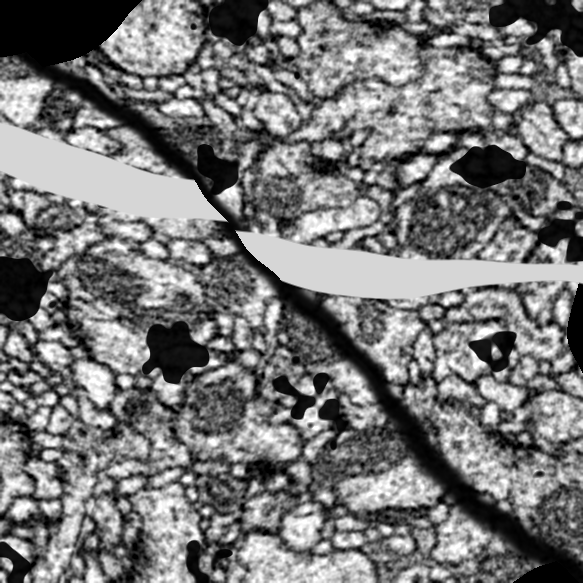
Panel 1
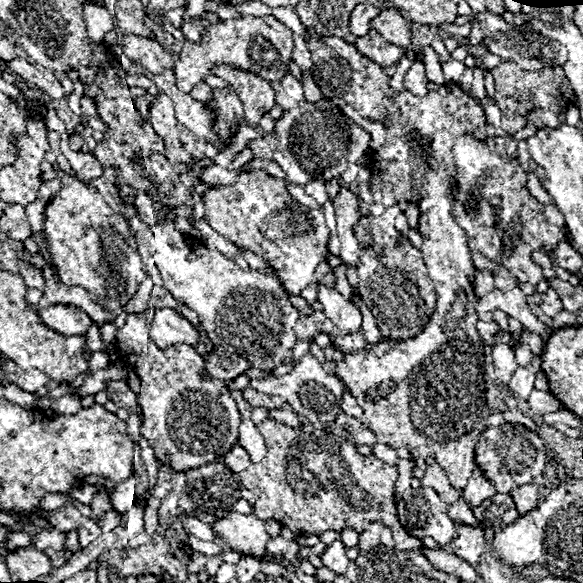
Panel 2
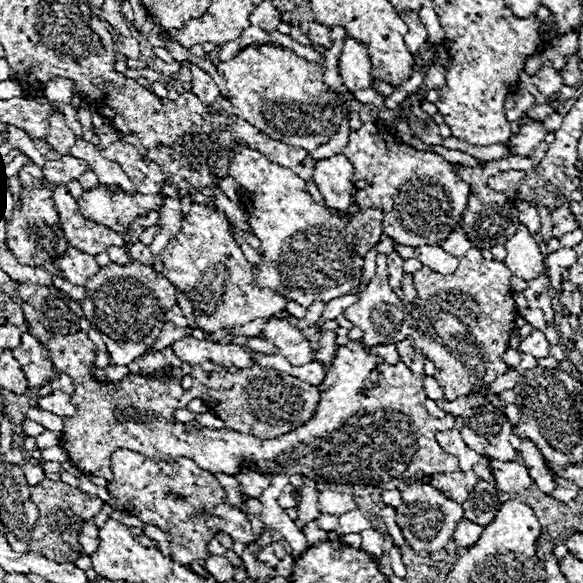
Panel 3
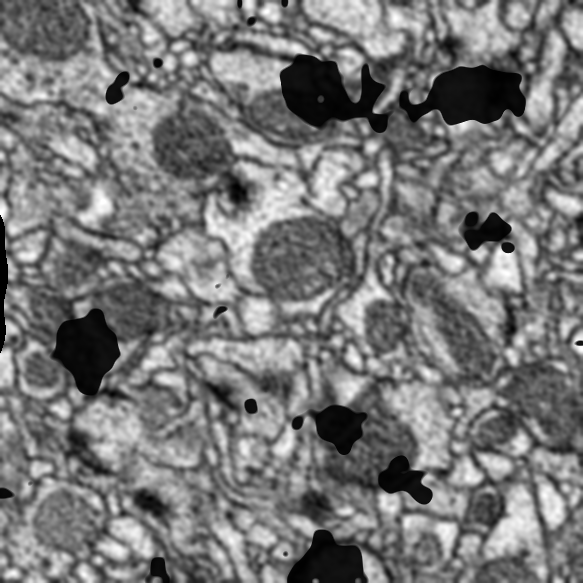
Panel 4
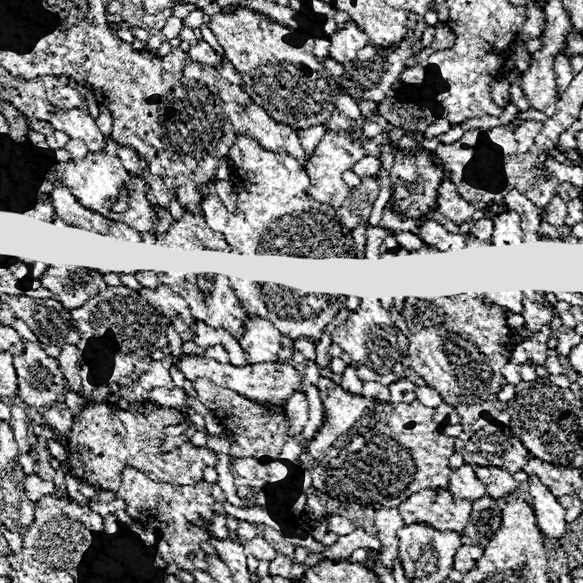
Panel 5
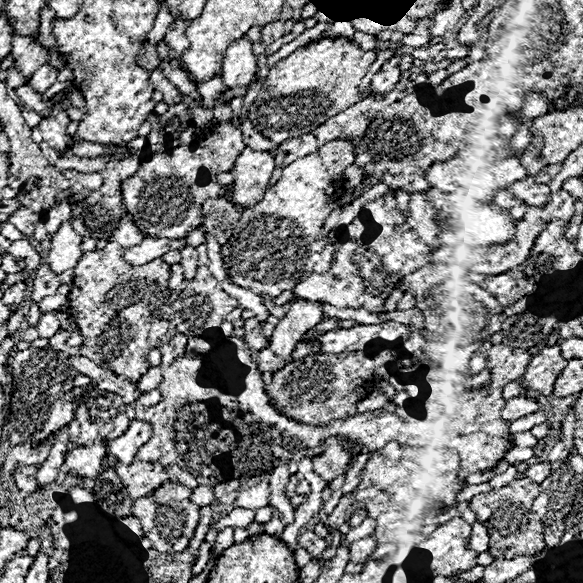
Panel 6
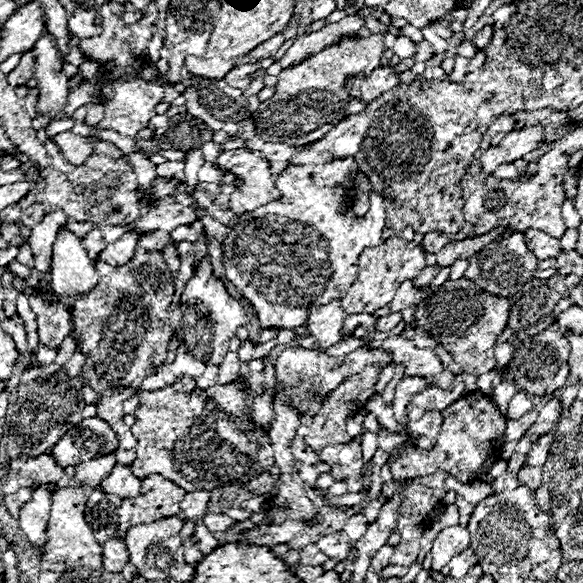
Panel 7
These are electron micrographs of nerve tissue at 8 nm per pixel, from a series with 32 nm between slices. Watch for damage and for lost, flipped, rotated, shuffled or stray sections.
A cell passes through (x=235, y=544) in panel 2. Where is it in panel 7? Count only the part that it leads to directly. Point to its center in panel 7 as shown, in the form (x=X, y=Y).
(x=72, y=270)

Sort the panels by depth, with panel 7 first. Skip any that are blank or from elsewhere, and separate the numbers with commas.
7, 4, 5, 1, 6, 3, 2

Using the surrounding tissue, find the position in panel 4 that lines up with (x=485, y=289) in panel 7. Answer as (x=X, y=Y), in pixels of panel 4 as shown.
(x=92, y=292)

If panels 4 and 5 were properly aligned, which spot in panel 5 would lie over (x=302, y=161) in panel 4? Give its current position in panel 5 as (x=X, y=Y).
(x=303, y=146)

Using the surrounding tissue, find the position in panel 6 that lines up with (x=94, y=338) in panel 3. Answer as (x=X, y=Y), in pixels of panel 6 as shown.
(x=485, y=348)

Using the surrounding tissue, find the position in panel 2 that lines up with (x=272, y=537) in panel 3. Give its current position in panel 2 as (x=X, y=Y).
(x=535, y=304)

